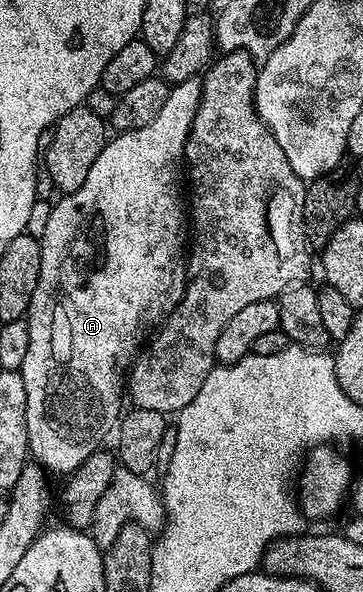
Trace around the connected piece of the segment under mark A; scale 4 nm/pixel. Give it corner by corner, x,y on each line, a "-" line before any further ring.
199,78
187,79
181,83
175,84
169,90
166,97
166,105
162,105
162,113
158,113
158,117
154,117
154,121
150,121
150,125
142,125
142,129
130,129
129,131
121,131
113,134
108,142
104,144
102,153
98,153
98,161
94,161
94,166
90,169
90,174
86,177
86,181
82,181
82,185
77,191
67,192
63,197
57,198
52,203
52,212
50,213
50,221
46,221
46,233
42,233
38,238
40,248
42,249
42,269
38,277
38,285
34,289
34,297
30,301
30,309
26,316
28,328
30,329
30,353
26,353
26,361
22,361
20,366
20,376
22,381
26,381
26,429
28,430
28,450
31,458
39,463
44,468
45,472
53,473
52,471
64,471
63,473
71,473
78,469
78,465
82,465
82,461
86,461
86,457
90,457
95,451
101,450
104,438
108,434
113,434
114,428
117,426
118,420
122,415
122,406
120,407
120,395
122,399
122,384
126,379
126,372
131,368
138,352
141,350
142,344
145,342
146,334
144,331
151,332
153,329
159,328
160,324
168,318
168,314
180,304
180,299
184,296
184,285
186,282
186,232
189,230
190,215
186,210
186,199
180,196
180,183
182,179
182,168
185,166
184,150
186,149
186,141
188,134
192,132
192,122
200,108
200,98
202,97
202,82

